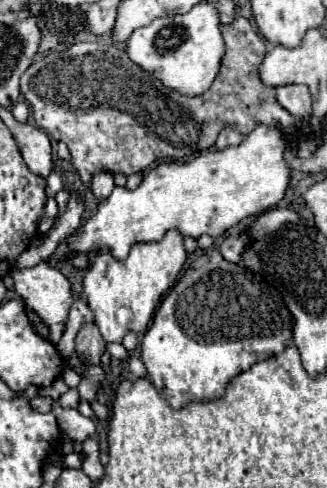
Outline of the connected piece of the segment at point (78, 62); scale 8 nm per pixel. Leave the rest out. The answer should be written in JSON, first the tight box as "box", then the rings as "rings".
{"box":[20,17,298,189],"rings":[[[236,17],[230,25],[224,25],[222,35],[226,41],[226,55],[222,59],[220,75],[214,79],[206,93],[196,97],[180,95],[178,91],[162,85],[150,71],[136,67],[136,63],[128,59],[128,53],[122,47],[102,41],[74,43],[64,53],[50,53],[40,57],[22,75],[20,93],[28,101],[36,125],[50,137],[68,145],[72,153],[72,165],[86,189],[90,187],[96,173],[108,171],[116,175],[122,171],[128,177],[134,173],[144,173],[152,167],[152,161],[180,161],[184,157],[192,157],[194,153],[208,151],[224,127],[232,127],[242,135],[248,135],[260,123],[290,131],[298,119],[278,105],[274,87],[264,85],[258,77],[260,63],[266,55],[266,39],[260,35],[254,23],[244,17]]]}

